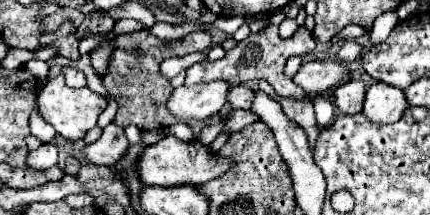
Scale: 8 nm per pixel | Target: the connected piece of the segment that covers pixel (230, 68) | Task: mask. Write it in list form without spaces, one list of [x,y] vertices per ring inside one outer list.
[[[269,26],[265,32],[261,34],[251,34],[247,40],[239,42],[233,50],[227,52],[227,56],[223,60],[217,62],[203,62],[203,64],[193,64],[191,68],[187,68],[187,78],[185,84],[199,84],[199,82],[213,82],[213,80],[227,80],[231,84],[243,84],[247,80],[267,80],[275,92],[279,96],[295,96],[295,98],[303,98],[305,90],[297,86],[291,78],[287,78],[283,74],[285,62],[289,56],[297,54],[297,56],[305,56],[315,48],[315,38],[313,34],[303,26],[299,28],[293,38],[289,40],[281,40],[277,34],[277,26]]]

